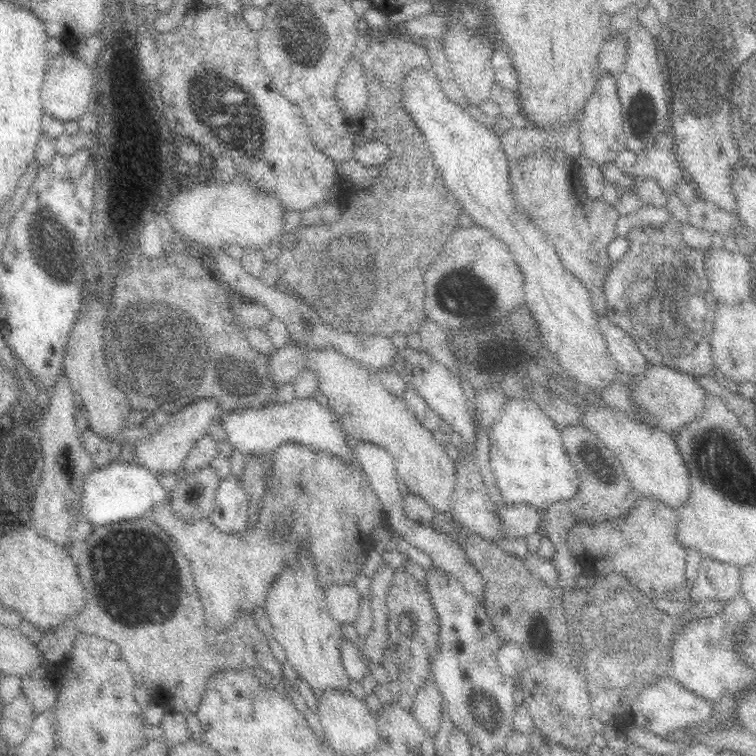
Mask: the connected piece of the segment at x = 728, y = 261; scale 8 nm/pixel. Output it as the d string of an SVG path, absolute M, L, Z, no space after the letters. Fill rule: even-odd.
M708 248L704 273L716 300L740 304L754 296L755 261L751 256L730 252L726 248Z

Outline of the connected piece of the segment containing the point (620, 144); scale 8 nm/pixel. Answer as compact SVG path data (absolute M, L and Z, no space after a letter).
M600 73L594 85L591 96L586 99L582 112L577 116L577 138L581 152L594 166L606 166L626 149L625 132L623 131L623 118L621 104L616 91L616 79L613 75Z

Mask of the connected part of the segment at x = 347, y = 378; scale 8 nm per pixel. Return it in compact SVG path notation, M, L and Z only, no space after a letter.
M292 334L286 338L286 341L286 346L298 347L300 349L300 353L304 357L304 364L301 364L301 370L311 372L315 376L317 392L320 392L322 396L326 396L327 407L334 413L334 417L343 429L346 437L351 438L356 444L358 442L373 444L385 450L394 463L397 482L402 486L403 490L410 493L416 492L416 494L424 498L430 507L432 507L432 510L436 512L440 521L448 519L451 510L449 498L455 487L454 465L448 458L448 455L446 455L442 444L438 444L432 438L433 434L418 423L406 401L403 398L395 397L382 386L382 382L378 380L378 376L370 372L370 367L350 359L339 349L333 346L317 348L313 344L300 342Z

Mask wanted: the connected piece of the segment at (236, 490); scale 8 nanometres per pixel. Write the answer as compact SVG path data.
M229 471L221 476L220 488L216 492L211 521L226 534L242 536L246 532L247 498L242 481L236 480Z

